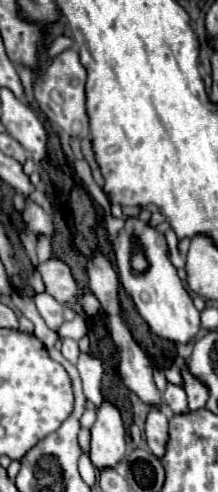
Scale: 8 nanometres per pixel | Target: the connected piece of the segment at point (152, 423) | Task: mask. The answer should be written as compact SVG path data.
M152 409L152 413L148 413L146 419L146 443L150 447L150 451L154 455L158 455L162 459L162 455L166 453L166 431L168 431L168 419L164 413Z

